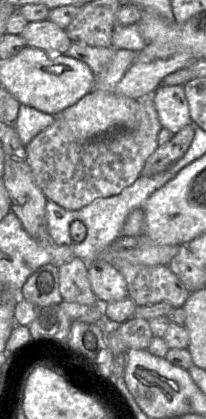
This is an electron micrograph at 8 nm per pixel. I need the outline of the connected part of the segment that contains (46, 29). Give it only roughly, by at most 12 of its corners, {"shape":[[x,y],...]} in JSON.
{"shape":[[49,20],[28,22],[20,35],[28,47],[65,54],[73,43]]}

